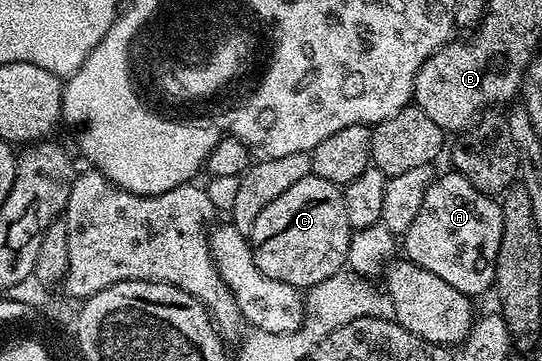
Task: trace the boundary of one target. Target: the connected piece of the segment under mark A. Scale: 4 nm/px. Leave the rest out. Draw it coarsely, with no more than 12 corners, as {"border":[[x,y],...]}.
{"border":[[436,176],[406,260],[468,297],[495,283],[503,207]]}

